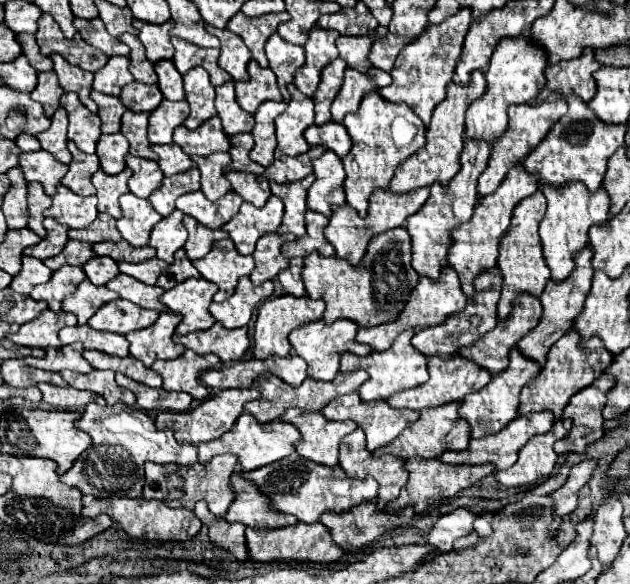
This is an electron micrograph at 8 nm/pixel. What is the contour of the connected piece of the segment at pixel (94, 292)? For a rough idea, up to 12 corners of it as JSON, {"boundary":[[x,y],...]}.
{"boundary":[[91,281],[77,285],[61,307],[85,325],[101,305],[119,295]]}

